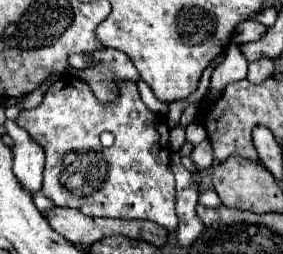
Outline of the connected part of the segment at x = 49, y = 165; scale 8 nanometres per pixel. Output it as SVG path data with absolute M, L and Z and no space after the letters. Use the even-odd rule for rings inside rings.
M66 74L50 84L44 94L44 100L34 110L22 110L16 118L16 124L24 128L36 144L42 144L46 154L44 166L44 182L42 194L50 198L56 206L76 208L88 216L100 218L136 218L136 220L150 220L162 226L168 234L178 228L178 216L174 214L174 174L170 170L170 146L164 120L146 108L140 100L138 88L134 82L120 82L118 84L120 96L108 104L100 102L90 86L80 78ZM108 130L116 136L110 148L100 144L100 134Z

